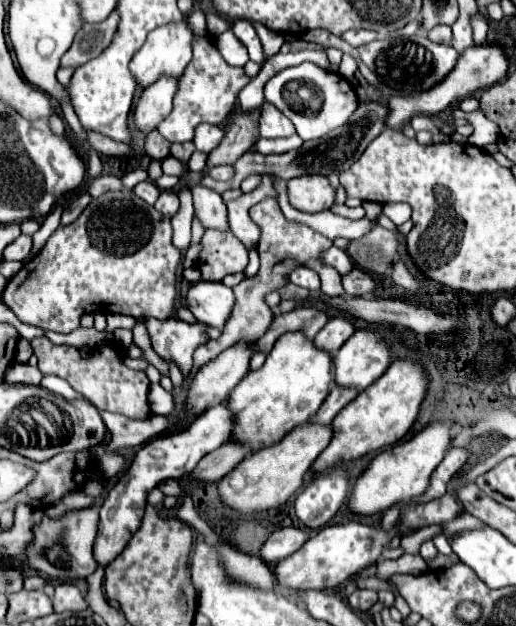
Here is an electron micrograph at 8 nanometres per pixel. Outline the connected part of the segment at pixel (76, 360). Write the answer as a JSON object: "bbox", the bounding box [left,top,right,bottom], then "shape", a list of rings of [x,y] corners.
{"bbox":[31,337,151,419],"shape":[[[36,337],[31,341],[34,354],[39,359],[39,371],[43,375],[57,375],[65,379],[77,393],[91,401],[97,409],[125,415],[129,419],[147,419],[151,413],[147,393],[150,381],[145,372],[133,370],[125,365],[125,353],[111,341],[101,343],[95,351],[83,359],[74,346],[55,345],[46,337]]]}

